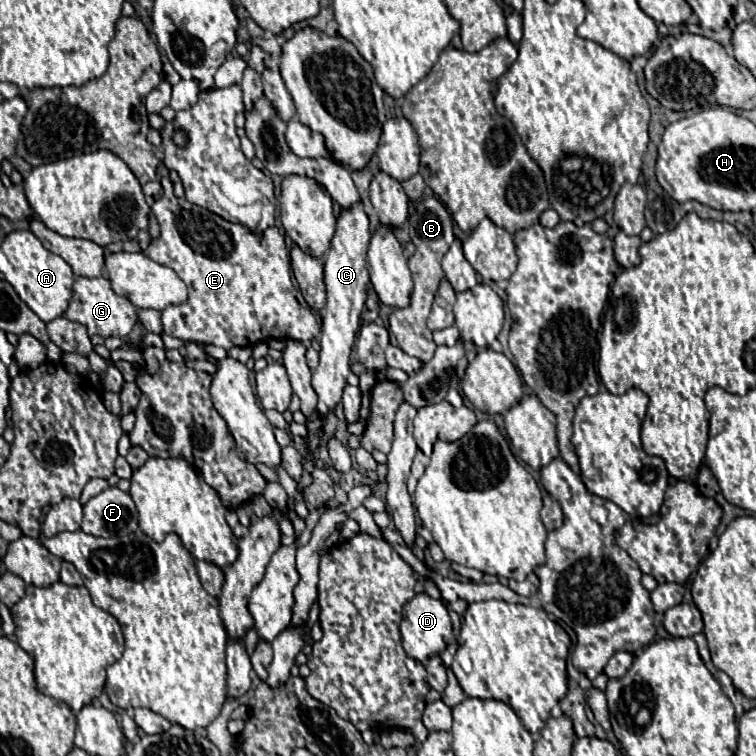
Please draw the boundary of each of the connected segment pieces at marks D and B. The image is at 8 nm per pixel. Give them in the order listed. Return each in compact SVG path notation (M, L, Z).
M416 593L412 599L408 599L404 603L400 633L402 633L404 651L412 659L418 659L420 663L426 663L432 655L442 653L446 649L448 641L452 639L452 621L448 617L446 605L440 599L432 599L426 593Z
M430 195L430 197L410 201L408 227L410 227L410 239L416 245L416 253L408 259L412 279L414 279L414 289L410 293L408 307L392 309L392 313L390 313L390 331L396 337L398 347L402 351L406 351L408 355L418 357L422 363L426 363L426 361L432 359L432 355L436 351L436 343L432 341L432 331L426 327L426 319L430 315L430 307L432 307L434 295L438 291L438 285L444 279L444 271L440 267L440 261L442 261L444 253L448 251L450 243L454 241L452 217L450 217L448 209L444 207L444 203L440 199Z

